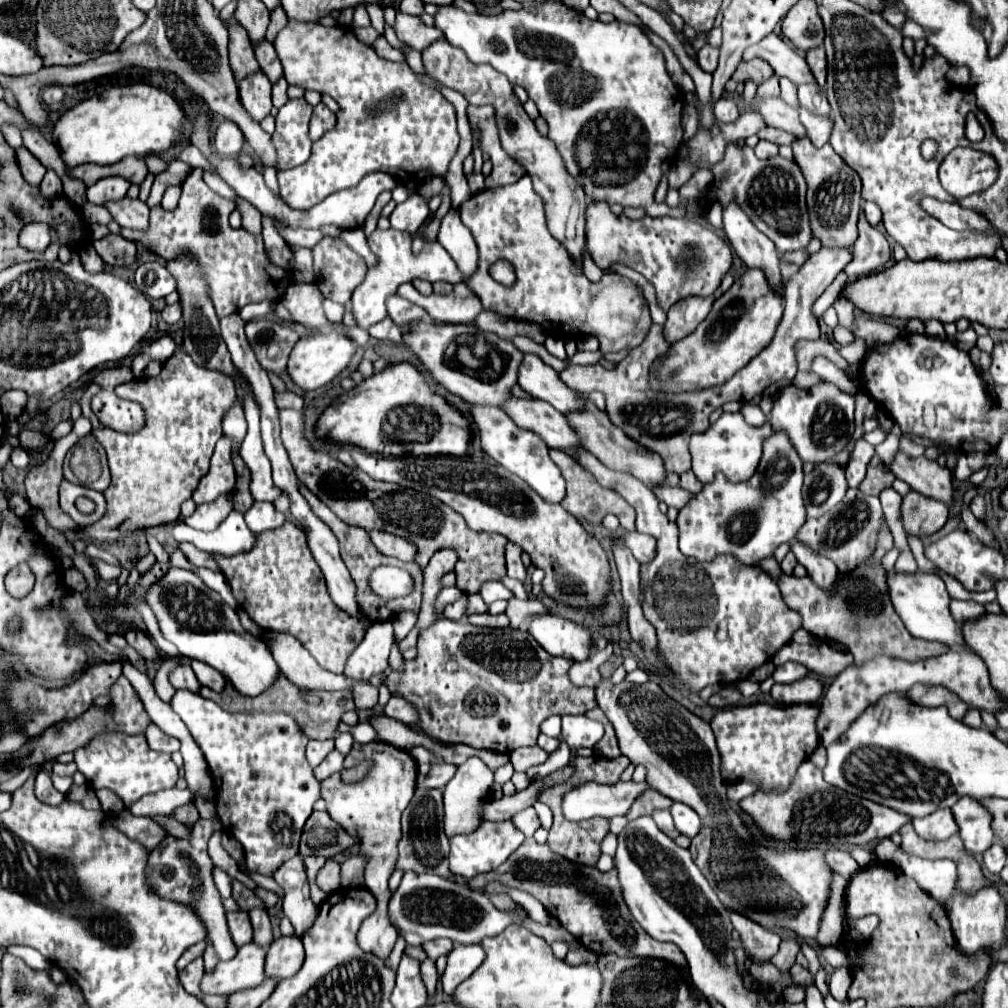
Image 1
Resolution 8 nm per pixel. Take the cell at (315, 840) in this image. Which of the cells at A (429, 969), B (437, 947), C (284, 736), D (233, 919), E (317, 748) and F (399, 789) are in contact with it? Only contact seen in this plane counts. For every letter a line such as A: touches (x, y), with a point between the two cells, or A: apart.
A: apart
B: apart
C: touches (302, 831)
D: apart
E: apart
F: touches (342, 827)

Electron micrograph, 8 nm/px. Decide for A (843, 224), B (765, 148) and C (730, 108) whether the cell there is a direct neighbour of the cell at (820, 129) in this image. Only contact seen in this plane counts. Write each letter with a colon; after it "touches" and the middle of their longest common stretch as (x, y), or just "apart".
A: touches (814, 144)
B: apart
C: apart

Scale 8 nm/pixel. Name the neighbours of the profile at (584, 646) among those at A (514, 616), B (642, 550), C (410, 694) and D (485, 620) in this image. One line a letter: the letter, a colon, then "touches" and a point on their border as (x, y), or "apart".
A: touches (531, 618)
B: apart
C: touches (544, 648)
D: apart

